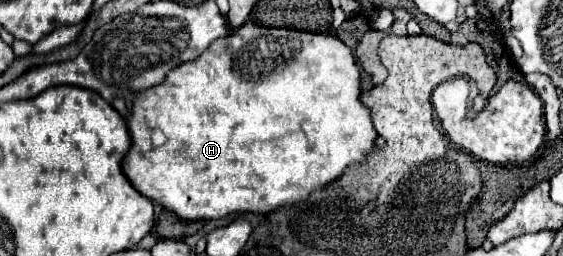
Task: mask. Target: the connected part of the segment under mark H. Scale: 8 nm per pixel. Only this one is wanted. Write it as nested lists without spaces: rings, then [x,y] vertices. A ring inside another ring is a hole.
[[[245,22],[241,28],[235,28],[227,36],[213,40],[205,50],[205,54],[201,54],[197,60],[173,68],[161,84],[155,84],[149,90],[141,90],[141,94],[139,92],[135,94],[133,108],[127,118],[131,148],[129,154],[123,156],[121,168],[129,178],[129,182],[141,194],[159,202],[161,206],[175,212],[183,220],[215,220],[231,212],[267,214],[277,206],[285,206],[289,202],[301,202],[305,194],[311,194],[321,186],[327,186],[329,182],[333,182],[333,178],[339,178],[349,164],[365,160],[369,150],[375,146],[377,132],[373,130],[369,110],[359,102],[359,94],[361,94],[359,84],[361,84],[361,70],[355,64],[351,50],[339,38],[325,34],[301,34],[299,30],[265,30],[265,26]],[[153,130],[161,130],[165,134],[165,144],[161,146],[153,144],[151,140]]]

